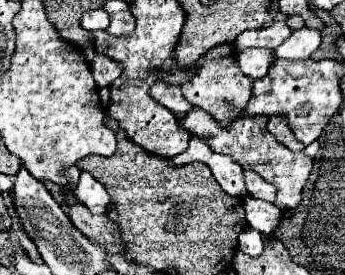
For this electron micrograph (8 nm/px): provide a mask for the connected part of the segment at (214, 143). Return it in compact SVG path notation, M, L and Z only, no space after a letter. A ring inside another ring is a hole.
M193 108L193 112L187 112L185 118L181 118L181 126L187 128L191 136L203 136L209 148L219 154L231 156L237 164L243 166L243 170L257 172L263 180L275 186L275 206L281 210L295 208L301 200L301 190L311 174L313 160L305 156L303 152L291 152L283 144L279 144L269 132L267 132L267 116L239 116L235 118L227 128L223 128L209 112L203 112L203 108Z

